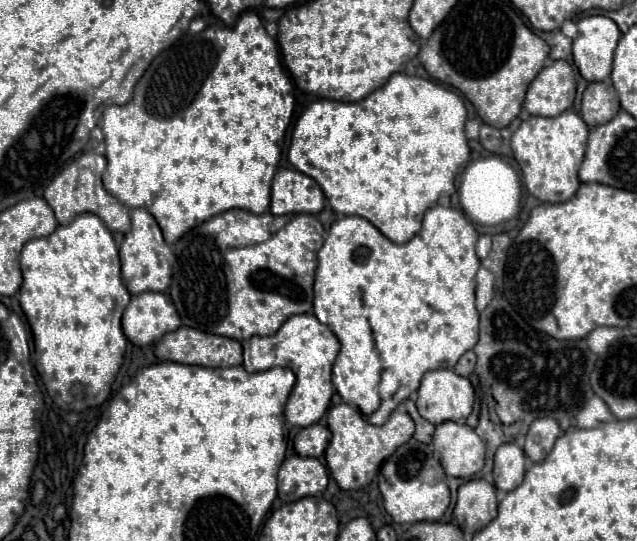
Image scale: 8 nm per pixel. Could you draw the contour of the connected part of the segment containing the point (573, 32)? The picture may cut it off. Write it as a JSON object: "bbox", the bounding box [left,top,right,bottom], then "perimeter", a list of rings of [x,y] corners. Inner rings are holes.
{"bbox":[561,16,621,82],"perimeter":[[[585,16],[581,18],[577,24],[573,20],[567,20],[563,26],[561,26],[561,32],[567,36],[567,38],[575,38],[573,40],[573,62],[575,66],[579,68],[581,76],[587,80],[587,82],[599,82],[599,80],[605,80],[611,72],[611,62],[613,62],[613,52],[615,52],[615,46],[621,38],[621,30],[617,28],[617,24],[607,18],[607,16]],[[577,26],[579,26],[579,36],[577,36]]]}

